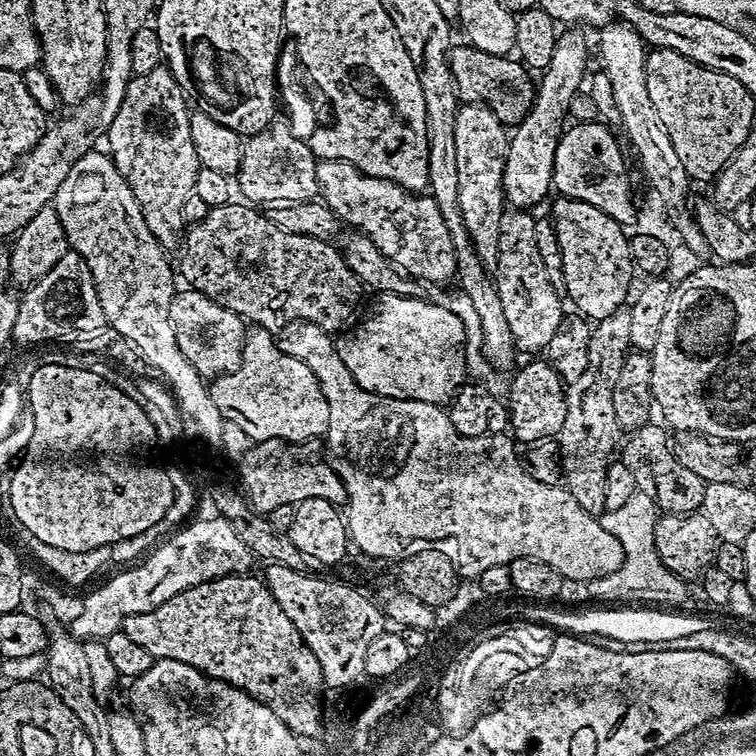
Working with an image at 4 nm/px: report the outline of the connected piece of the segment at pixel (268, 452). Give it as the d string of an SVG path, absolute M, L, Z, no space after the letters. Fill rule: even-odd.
M262 440L253 443L239 457L240 484L247 503L257 513L266 514L283 504L301 504L306 498L326 498L340 506L345 503L344 484L327 459L320 460L311 443L288 444L283 440Z

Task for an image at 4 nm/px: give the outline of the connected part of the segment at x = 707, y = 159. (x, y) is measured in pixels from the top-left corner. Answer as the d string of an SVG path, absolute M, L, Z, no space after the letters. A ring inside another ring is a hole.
M661 48L651 49L646 58L646 86L650 90L650 102L654 102L654 110L658 110L658 118L662 118L662 126L666 126L666 134L670 134L670 142L674 142L674 150L678 150L678 158L682 158L682 166L686 166L689 177L696 179L697 176L700 180L709 179L708 181L711 181L719 176L728 161L732 159L732 155L740 149L742 142L746 142L750 130L754 127L754 120L752 120L754 97L748 93L746 86L742 86L742 82L738 82L738 78L730 78L730 74L710 70L706 66L682 58L682 54L678 54L674 50L662 50Z

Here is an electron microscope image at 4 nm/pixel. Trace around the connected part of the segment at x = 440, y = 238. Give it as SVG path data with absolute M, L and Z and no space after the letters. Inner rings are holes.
M321 160L316 161L316 177L318 178L319 199L329 208L337 218L349 229L355 230L361 236L368 236L378 250L391 264L396 265L405 276L413 281L425 280L428 284L444 284L456 275L456 262L454 245L450 240L450 233L446 230L446 222L439 213L431 195L416 195L394 184L389 180L378 180L360 172L350 162L345 160Z

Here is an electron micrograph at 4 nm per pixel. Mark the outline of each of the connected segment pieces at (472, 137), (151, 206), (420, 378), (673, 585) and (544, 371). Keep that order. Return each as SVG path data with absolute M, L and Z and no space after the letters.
M461 103L454 122L454 145L458 164L458 202L461 206L466 231L484 265L495 265L498 258L498 238L500 223L506 211L504 198L504 157L508 154L509 129L491 112L485 104Z
M161 66L150 70L150 74L132 77L132 81L126 86L126 98L122 98L122 106L118 106L114 122L106 129L107 151L112 161L116 163L122 178L126 178L146 218L146 226L150 226L150 234L154 234L154 238L165 250L181 247L186 235L182 206L186 206L186 198L194 194L194 182L201 167L191 134L193 113L188 110L188 104L190 108L190 100L185 89L180 87L180 83L175 80L167 67Z
M381 295L380 301L363 313L364 321L362 316L355 327L335 341L335 346L362 390L444 406L466 380L464 327L443 303L430 304L414 297Z
M636 491L619 510L604 512L599 517L602 530L610 530L618 542L622 542L624 561L614 574L599 576L597 580L587 581L586 588L600 602L612 602L615 596L628 596L631 592L653 592L656 596L669 596L672 600L680 600L684 596L685 581L676 576L666 566L662 566L662 558L658 558L658 550L654 546L654 526L658 519L658 509L646 494Z
M532 358L529 360L532 361L516 377L511 377L510 387L506 393L511 435L521 445L524 443L524 446L539 444L542 440L559 437L562 422L566 422L564 379L548 365L547 359Z

